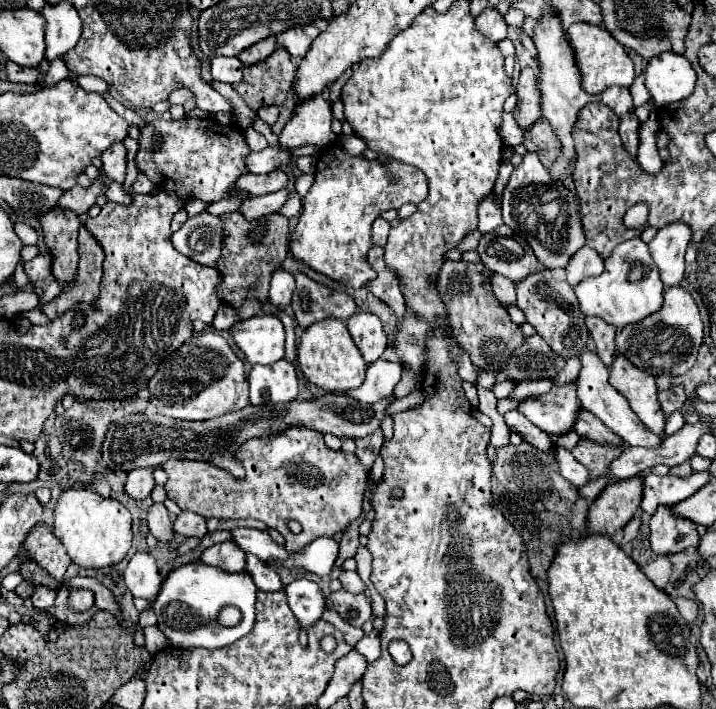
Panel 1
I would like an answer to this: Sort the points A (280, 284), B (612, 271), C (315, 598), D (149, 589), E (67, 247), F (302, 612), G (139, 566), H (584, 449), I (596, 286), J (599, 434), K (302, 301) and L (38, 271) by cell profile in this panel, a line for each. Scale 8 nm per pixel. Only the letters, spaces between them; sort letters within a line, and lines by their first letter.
A
B I
C F
D G
E
H
J
K
L

